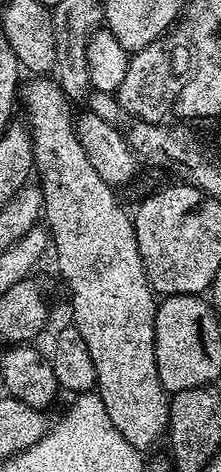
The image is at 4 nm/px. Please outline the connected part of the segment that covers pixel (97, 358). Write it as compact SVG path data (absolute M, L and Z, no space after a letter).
M34 77L29 81L31 83L23 82L21 84L20 103L21 106L22 103L26 106L26 116L24 116L24 119L31 130L30 140L34 146L34 165L42 189L42 215L44 216L44 223L49 230L53 250L58 250L58 271L66 278L66 283L70 286L70 303L74 306L72 326L79 331L80 336L84 339L84 344L88 347L88 353L91 354L92 364L95 365L96 394L104 401L104 409L108 409L108 417L112 417L112 425L116 425L116 429L120 429L120 437L124 437L124 441L128 441L138 452L146 453L149 447L156 446L161 439L163 442L164 436L167 434L170 425L170 400L167 391L160 385L160 377L156 369L156 353L154 352L156 292L150 288L150 282L142 264L132 215L129 210L126 212L118 204L118 199L114 196L117 195L115 188L109 187L104 181L104 177L100 177L100 173L96 173L96 169L92 169L92 161L88 161L88 157L84 153L84 145L80 145L78 140L76 123L72 115L70 119L71 100L67 99L62 88L50 77Z

